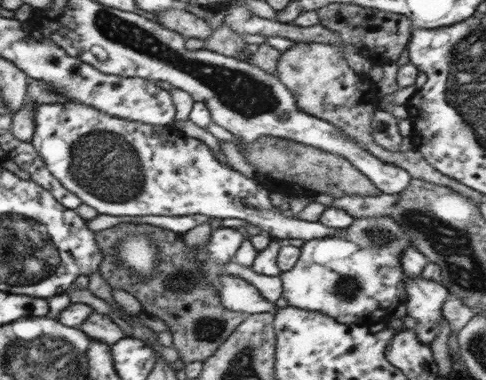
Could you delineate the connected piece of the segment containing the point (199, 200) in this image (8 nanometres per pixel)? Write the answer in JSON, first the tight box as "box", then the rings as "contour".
{"box":[30,100,342,241],"contour":[[[68,100],[57,104],[36,103],[34,105],[33,121],[35,123],[35,131],[30,142],[31,145],[34,145],[37,153],[43,158],[47,169],[56,177],[60,184],[63,184],[65,189],[75,194],[83,204],[96,209],[101,215],[116,215],[119,217],[121,217],[121,215],[131,215],[131,217],[137,217],[137,215],[171,215],[171,217],[181,217],[181,215],[195,215],[195,213],[200,213],[207,215],[207,217],[211,219],[215,217],[221,217],[221,219],[243,219],[243,221],[259,226],[263,231],[266,231],[270,237],[278,237],[280,239],[304,239],[305,241],[334,236],[342,232],[342,230],[339,229],[325,227],[325,225],[321,225],[319,222],[300,220],[289,213],[281,211],[278,207],[274,207],[269,200],[270,190],[261,185],[260,180],[243,176],[243,174],[232,168],[229,164],[222,163],[214,156],[211,149],[204,142],[187,136],[174,124],[161,126],[147,125],[140,121],[129,121],[121,117],[113,117],[109,113],[103,113],[90,105],[81,105],[80,103]]]}

